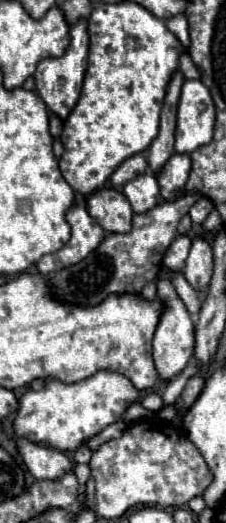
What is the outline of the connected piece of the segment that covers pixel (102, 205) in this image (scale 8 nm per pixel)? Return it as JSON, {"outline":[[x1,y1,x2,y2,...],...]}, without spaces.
{"outline":[[102,188,88,200,90,216,108,232,130,232,132,206,116,188]]}

